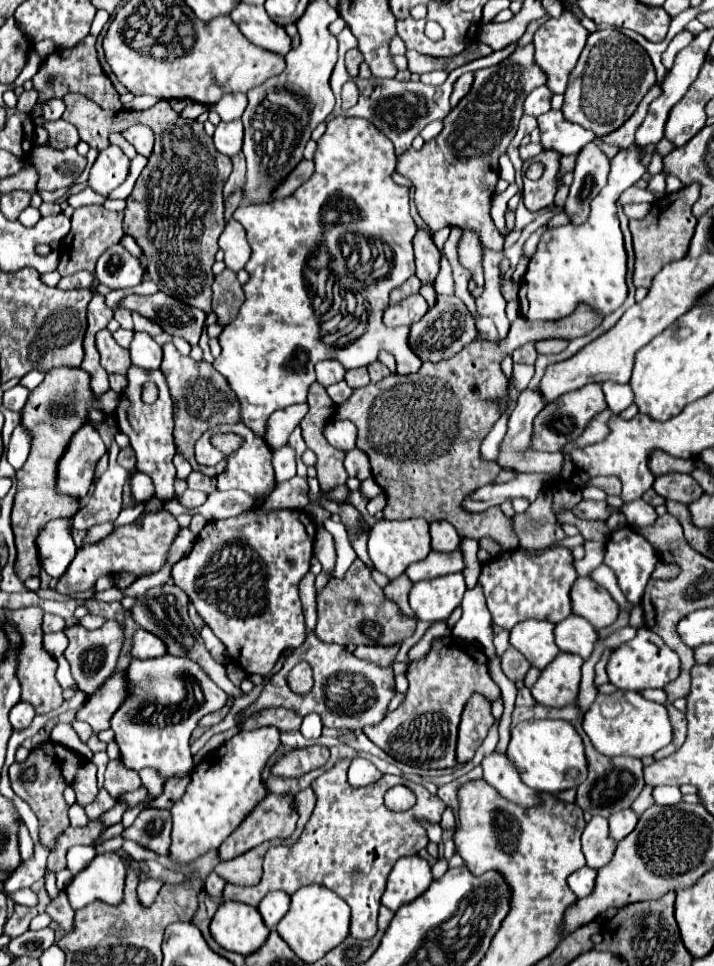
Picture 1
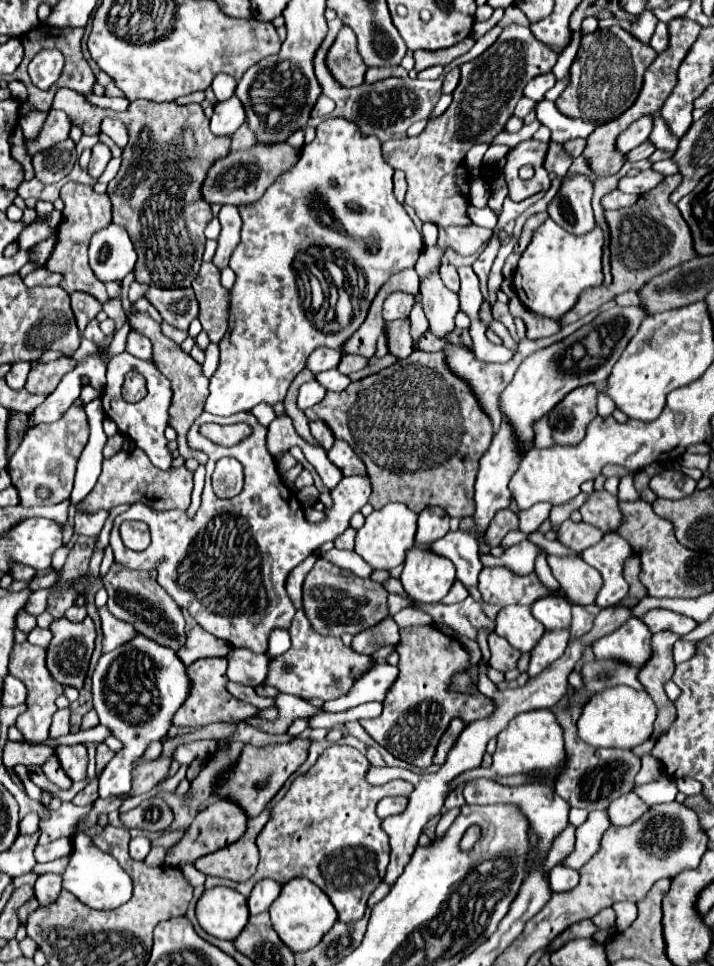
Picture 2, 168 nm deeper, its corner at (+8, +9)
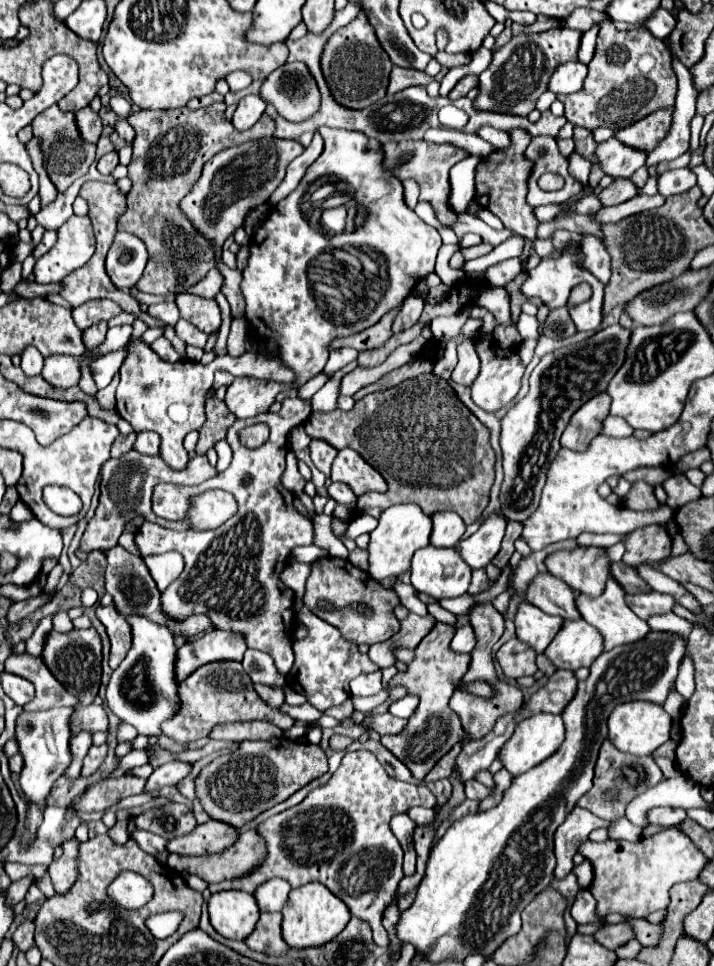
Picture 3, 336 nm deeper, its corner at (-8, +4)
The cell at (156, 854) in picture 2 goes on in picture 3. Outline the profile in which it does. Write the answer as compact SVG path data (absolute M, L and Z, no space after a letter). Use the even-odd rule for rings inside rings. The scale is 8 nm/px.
M246 830L224 852L208 856L168 856L168 866L180 874L196 874L204 882L222 882L244 876L264 858L264 840L254 830Z

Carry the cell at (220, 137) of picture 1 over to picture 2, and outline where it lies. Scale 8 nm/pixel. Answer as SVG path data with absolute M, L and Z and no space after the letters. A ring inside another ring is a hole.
M232 97L214 107L214 115L210 119L210 131L218 137L224 137L232 135L242 123L244 123L244 107L236 97Z

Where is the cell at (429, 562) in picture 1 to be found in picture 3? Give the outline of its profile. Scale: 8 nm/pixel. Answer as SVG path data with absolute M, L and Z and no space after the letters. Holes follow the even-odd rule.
M492 514L490 518L486 518L482 522L482 526L480 526L480 530L476 534L472 534L466 540L460 540L458 550L460 550L462 558L466 560L466 564L472 570L486 568L492 562L492 558L500 550L500 542L504 538L504 530L506 530L504 516Z

